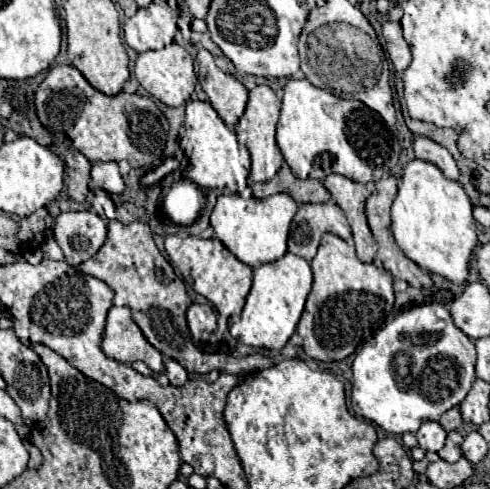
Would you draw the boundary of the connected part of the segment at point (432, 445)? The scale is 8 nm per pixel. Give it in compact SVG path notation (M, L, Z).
M425 421L417 433L419 447L423 447L425 451L435 451L435 453L443 447L445 437L447 437L447 431L439 425L439 421Z

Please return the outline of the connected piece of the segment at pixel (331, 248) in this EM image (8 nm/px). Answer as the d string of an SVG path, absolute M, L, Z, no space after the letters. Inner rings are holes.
M333 233L323 235L311 269L313 289L307 297L297 333L303 337L303 349L309 357L319 361L341 361L359 345L371 341L385 323L395 301L393 277L383 267L359 261L355 247Z

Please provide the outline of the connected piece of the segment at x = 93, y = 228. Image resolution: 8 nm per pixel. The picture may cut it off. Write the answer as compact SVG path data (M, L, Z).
M67 211L55 221L55 241L65 253L65 261L73 267L87 261L105 243L107 223L93 211Z

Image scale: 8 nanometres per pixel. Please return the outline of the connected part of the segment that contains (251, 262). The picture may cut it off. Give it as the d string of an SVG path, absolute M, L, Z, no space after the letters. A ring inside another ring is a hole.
M277 193L265 199L243 199L239 195L221 195L211 213L211 227L217 239L245 265L259 267L263 263L277 261L287 253L287 235L297 203L287 193Z

